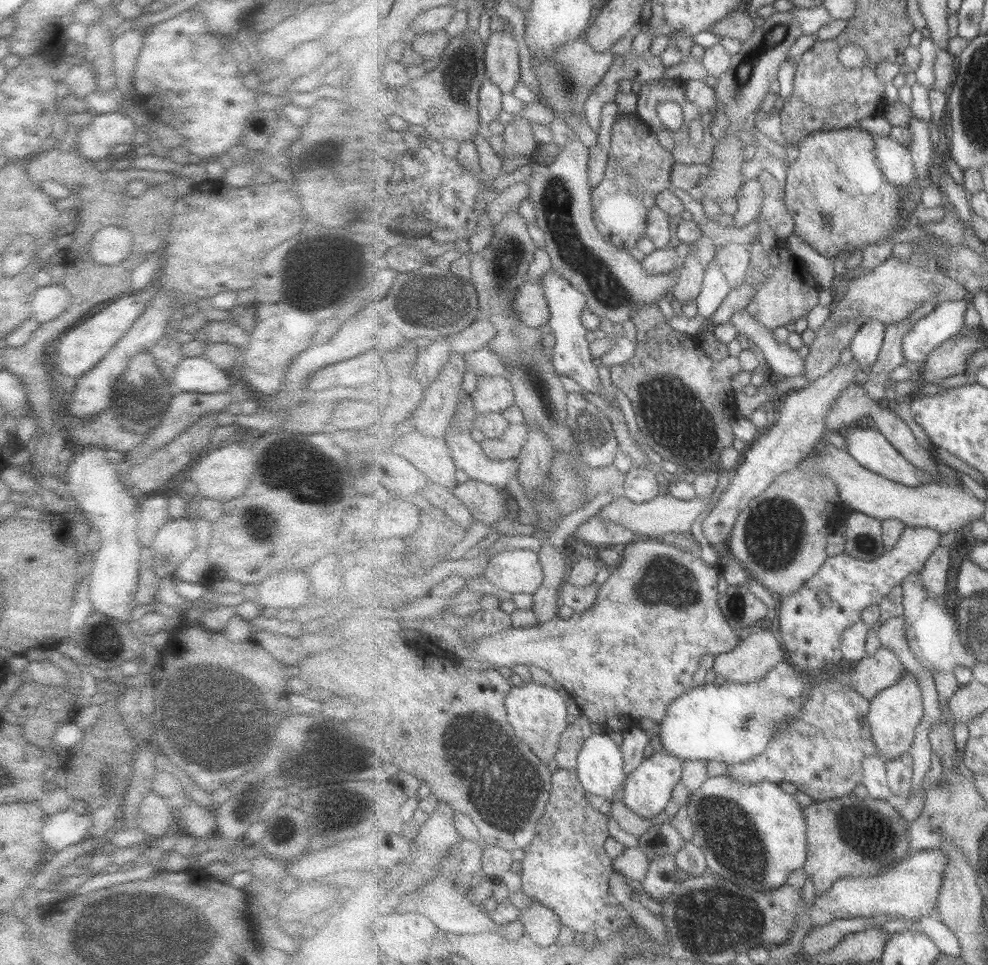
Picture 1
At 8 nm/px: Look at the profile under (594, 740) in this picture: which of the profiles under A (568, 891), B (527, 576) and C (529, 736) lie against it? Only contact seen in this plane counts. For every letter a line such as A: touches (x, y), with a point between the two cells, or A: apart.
A: touches (581, 783)
B: apart
C: apart

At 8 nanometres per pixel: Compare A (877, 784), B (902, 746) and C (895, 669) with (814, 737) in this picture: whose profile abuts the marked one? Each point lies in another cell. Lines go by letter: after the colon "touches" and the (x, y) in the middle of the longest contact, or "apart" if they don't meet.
A: touches (862, 766)
B: touches (870, 727)
C: touches (858, 693)

